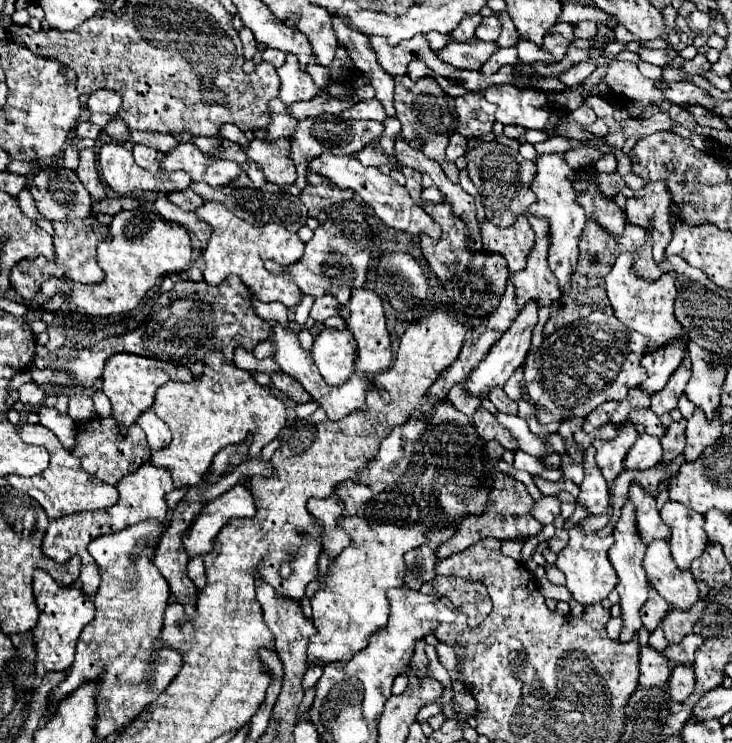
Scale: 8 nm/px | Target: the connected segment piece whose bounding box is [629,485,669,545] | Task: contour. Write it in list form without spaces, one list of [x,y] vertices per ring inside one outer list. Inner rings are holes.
[[[631,485],[629,501],[635,505],[635,519],[641,541],[645,545],[649,545],[653,539],[669,541],[669,527],[661,521],[661,515],[655,507],[655,497],[647,495],[641,487]]]

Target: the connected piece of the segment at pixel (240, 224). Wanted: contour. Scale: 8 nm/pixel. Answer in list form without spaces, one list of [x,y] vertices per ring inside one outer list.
[[[207,201],[195,213],[199,219],[207,221],[213,227],[207,249],[203,251],[203,259],[207,265],[205,273],[203,273],[205,283],[217,285],[227,275],[237,275],[259,301],[267,301],[267,303],[279,301],[287,309],[297,307],[301,303],[303,293],[293,283],[289,283],[283,275],[277,277],[277,275],[269,273],[263,265],[265,259],[271,259],[283,267],[297,263],[297,259],[301,259],[301,255],[303,255],[303,241],[297,237],[297,233],[291,233],[291,231],[287,231],[275,223],[269,223],[263,227],[253,227],[253,225],[245,223],[243,219],[235,217],[227,207],[223,207],[217,201]]]

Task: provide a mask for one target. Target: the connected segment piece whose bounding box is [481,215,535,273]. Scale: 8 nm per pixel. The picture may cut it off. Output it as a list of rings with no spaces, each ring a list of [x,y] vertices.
[[[519,215],[517,223],[501,229],[493,223],[485,221],[481,225],[483,235],[483,249],[487,253],[499,253],[507,259],[509,273],[517,273],[525,267],[525,259],[535,243],[535,233],[525,215]]]

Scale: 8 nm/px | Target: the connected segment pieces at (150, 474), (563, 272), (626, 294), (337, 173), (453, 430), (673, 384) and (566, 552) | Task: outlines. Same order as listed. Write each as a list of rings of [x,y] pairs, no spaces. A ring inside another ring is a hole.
[[[141,465],[135,473],[125,475],[119,483],[117,483],[117,491],[119,491],[119,501],[105,509],[105,511],[89,511],[89,513],[77,513],[77,515],[65,515],[61,519],[55,519],[49,523],[47,533],[43,537],[43,545],[41,551],[51,557],[57,563],[65,563],[67,559],[71,559],[73,555],[81,557],[81,589],[85,591],[85,595],[95,595],[97,587],[99,587],[99,571],[97,571],[97,563],[93,563],[93,557],[87,551],[87,545],[105,533],[115,533],[121,531],[129,525],[135,525],[139,521],[147,521],[147,519],[155,519],[155,521],[165,521],[167,519],[167,501],[165,495],[169,491],[173,491],[173,481],[167,469],[155,467],[155,465]]]
[[[551,153],[551,155],[539,155],[537,157],[537,175],[531,185],[531,189],[537,195],[537,201],[529,207],[529,213],[535,217],[543,217],[549,221],[549,267],[553,275],[559,281],[561,293],[571,291],[571,275],[577,267],[577,257],[579,257],[579,237],[585,227],[585,213],[583,209],[575,203],[577,195],[573,189],[573,183],[567,179],[573,173],[569,165],[563,159],[563,153]]]
[[[621,253],[617,257],[617,263],[609,271],[609,275],[605,277],[607,297],[609,297],[609,303],[615,311],[615,317],[621,323],[625,323],[627,327],[631,327],[633,331],[643,333],[649,339],[647,351],[657,351],[657,349],[669,345],[675,339],[683,339],[685,345],[689,345],[691,339],[689,339],[687,331],[677,323],[677,319],[673,315],[673,301],[675,301],[675,295],[677,295],[675,275],[665,273],[657,281],[645,281],[645,279],[641,279],[633,273],[631,265],[633,265],[633,255]]]
[[[325,153],[315,157],[309,163],[309,171],[315,171],[323,177],[327,177],[333,185],[339,185],[339,189],[353,189],[355,195],[359,195],[371,209],[377,211],[377,217],[393,229],[411,233],[411,235],[429,235],[431,239],[441,239],[441,227],[409,197],[407,189],[397,185],[389,175],[383,175],[377,167],[363,167],[357,157],[339,157],[333,153]]]
[[[441,401],[437,403],[437,407],[433,407],[433,413],[429,415],[429,419],[423,421],[423,419],[411,417],[405,425],[395,427],[383,439],[377,457],[371,459],[371,463],[367,463],[365,469],[357,473],[357,479],[355,481],[349,479],[337,485],[335,495],[345,505],[345,513],[339,519],[339,527],[347,531],[347,535],[351,537],[351,543],[329,565],[329,573],[325,575],[321,589],[311,599],[313,625],[319,635],[313,635],[309,639],[309,651],[307,651],[309,665],[349,661],[353,653],[361,651],[367,645],[369,635],[385,627],[387,623],[387,617],[389,617],[387,591],[391,587],[403,585],[403,577],[405,577],[403,555],[409,549],[423,545],[427,541],[425,533],[431,527],[441,525],[447,519],[455,519],[459,515],[481,515],[485,511],[485,501],[491,489],[475,487],[481,479],[481,469],[483,469],[479,445],[481,445],[479,435],[475,427],[469,425],[467,417],[461,411],[457,411],[449,401]],[[449,483],[455,483],[463,489],[465,501],[461,501],[459,497],[447,491]]]
[[[679,367],[679,369],[671,375],[669,383],[665,385],[665,389],[659,391],[659,393],[655,393],[655,395],[651,397],[651,407],[649,407],[649,409],[651,409],[655,415],[671,413],[671,411],[677,407],[677,401],[679,401],[679,397],[683,395],[689,377],[691,377],[691,371],[687,371],[685,367]]]
[[[575,525],[569,531],[569,543],[567,547],[559,553],[557,557],[557,569],[561,569],[565,573],[567,579],[567,589],[573,593],[573,599],[581,605],[593,605],[593,603],[601,603],[603,599],[607,599],[607,595],[613,591],[613,587],[617,585],[617,573],[613,571],[613,565],[609,563],[607,551],[613,545],[613,537],[599,537],[597,533],[591,535],[583,535],[579,525]]]

